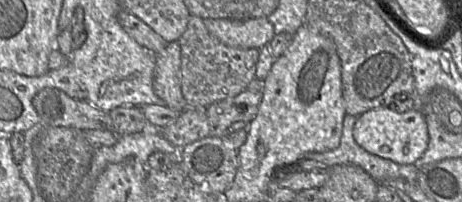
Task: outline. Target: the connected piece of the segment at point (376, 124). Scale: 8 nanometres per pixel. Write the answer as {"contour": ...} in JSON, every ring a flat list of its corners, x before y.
{"contour":[[389,107,375,108,358,116,354,128,355,142,370,154,400,165,414,164,426,151,429,142,425,115,419,109,397,113]]}

